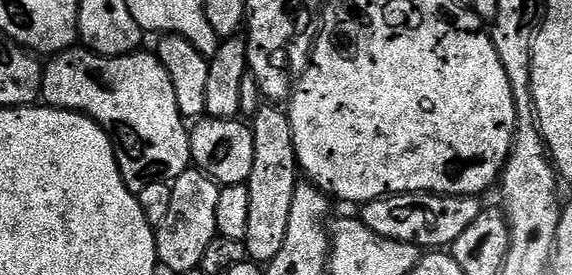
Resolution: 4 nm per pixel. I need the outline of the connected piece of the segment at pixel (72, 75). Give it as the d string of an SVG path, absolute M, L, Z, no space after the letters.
M87 49L76 50L61 51L47 60L43 102L87 115L108 132L116 146L122 177L133 193L154 185L154 181L172 183L189 171L193 166L192 136L178 109L170 73L166 73L158 56L147 49L111 57Z

